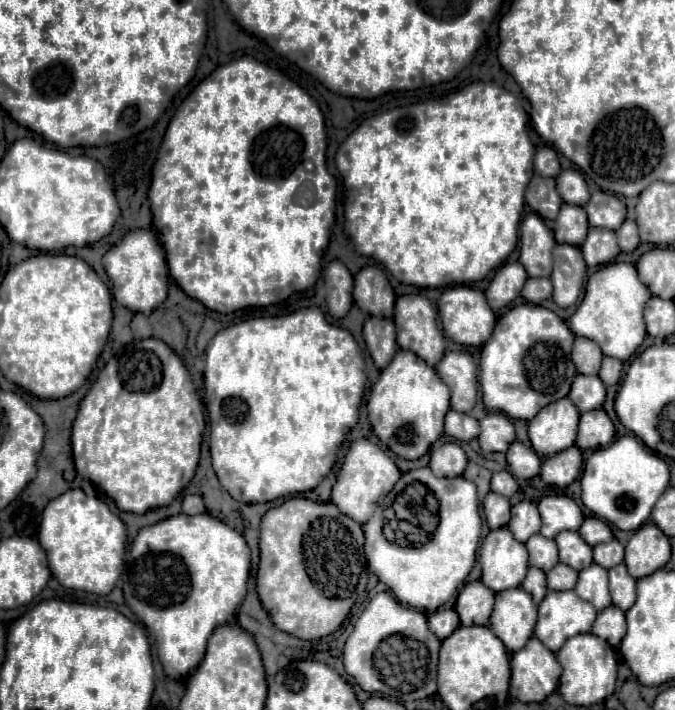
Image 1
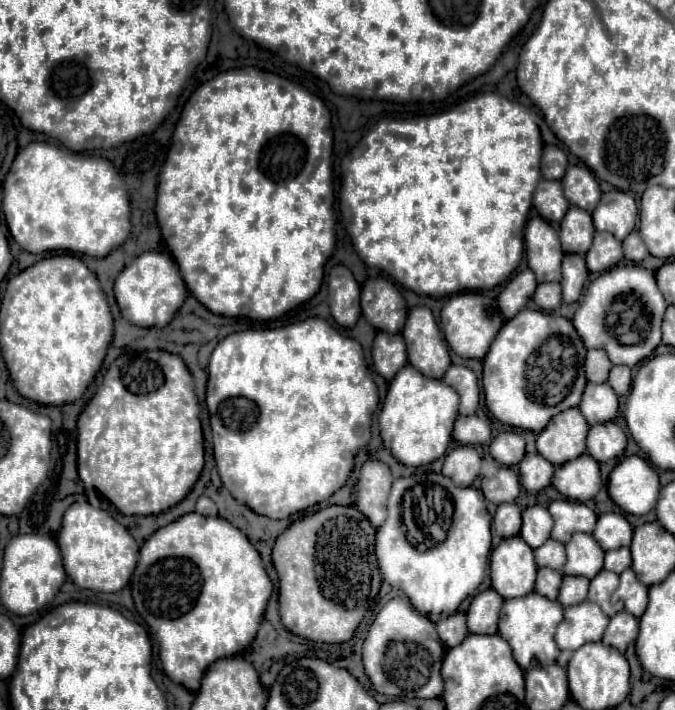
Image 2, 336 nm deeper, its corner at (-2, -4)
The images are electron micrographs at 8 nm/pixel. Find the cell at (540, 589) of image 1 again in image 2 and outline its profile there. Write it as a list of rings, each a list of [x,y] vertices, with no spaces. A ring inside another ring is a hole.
[[[539,568],[539,570],[537,570],[535,592],[543,594],[545,598],[557,600],[561,580],[563,580],[563,574],[561,574],[561,572],[557,572],[557,570],[547,570],[547,568]]]

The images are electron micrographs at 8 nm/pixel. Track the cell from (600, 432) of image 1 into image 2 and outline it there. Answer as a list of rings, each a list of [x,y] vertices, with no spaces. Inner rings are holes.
[[[615,422],[591,426],[587,434],[587,452],[597,462],[609,462],[623,454],[627,444],[625,432]]]

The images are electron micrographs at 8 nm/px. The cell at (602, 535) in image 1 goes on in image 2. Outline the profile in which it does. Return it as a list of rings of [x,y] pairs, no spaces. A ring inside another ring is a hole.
[[[609,512],[599,516],[597,526],[593,530],[593,538],[599,542],[599,546],[603,550],[615,550],[621,546],[629,546],[631,544],[631,526],[625,520],[625,516]]]

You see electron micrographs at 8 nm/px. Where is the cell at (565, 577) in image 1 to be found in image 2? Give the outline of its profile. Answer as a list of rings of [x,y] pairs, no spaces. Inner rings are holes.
[[[565,576],[559,590],[559,604],[571,606],[571,604],[583,602],[587,598],[587,586],[589,586],[589,580],[583,576]]]

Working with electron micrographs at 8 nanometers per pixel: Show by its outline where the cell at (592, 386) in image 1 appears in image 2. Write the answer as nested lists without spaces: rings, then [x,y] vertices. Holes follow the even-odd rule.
[[[607,382],[587,384],[583,398],[581,398],[581,404],[579,404],[579,410],[587,418],[589,426],[609,422],[615,418],[615,414],[619,410],[617,394],[611,390],[611,386]]]

